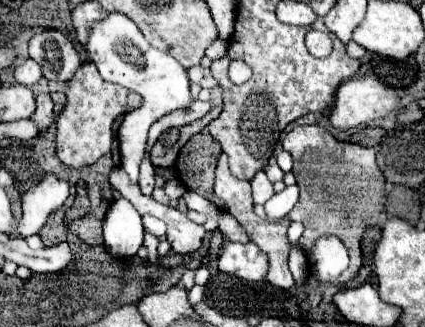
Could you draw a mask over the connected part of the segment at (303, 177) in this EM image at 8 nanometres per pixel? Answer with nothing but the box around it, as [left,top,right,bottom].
[281,125,385,281]

